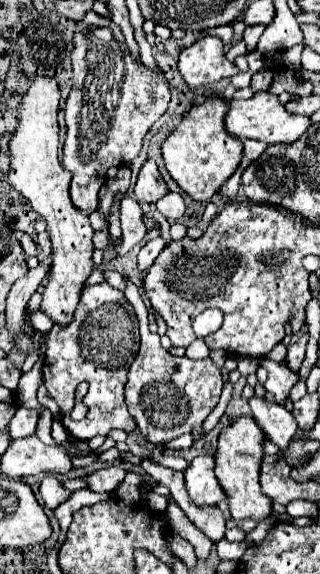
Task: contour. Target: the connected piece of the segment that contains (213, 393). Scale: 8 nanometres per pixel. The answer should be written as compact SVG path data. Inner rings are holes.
M129 279L125 297L133 307L133 311L137 313L141 329L141 347L135 355L135 361L131 363L125 383L125 403L129 407L129 413L133 415L143 437L157 447L169 443L175 437L181 437L183 433L201 435L201 425L205 417L213 411L221 395L223 377L219 367L215 367L211 359L193 361L187 357L169 355L169 351L161 347L159 335L149 331L147 327L149 311L139 295L139 289Z

